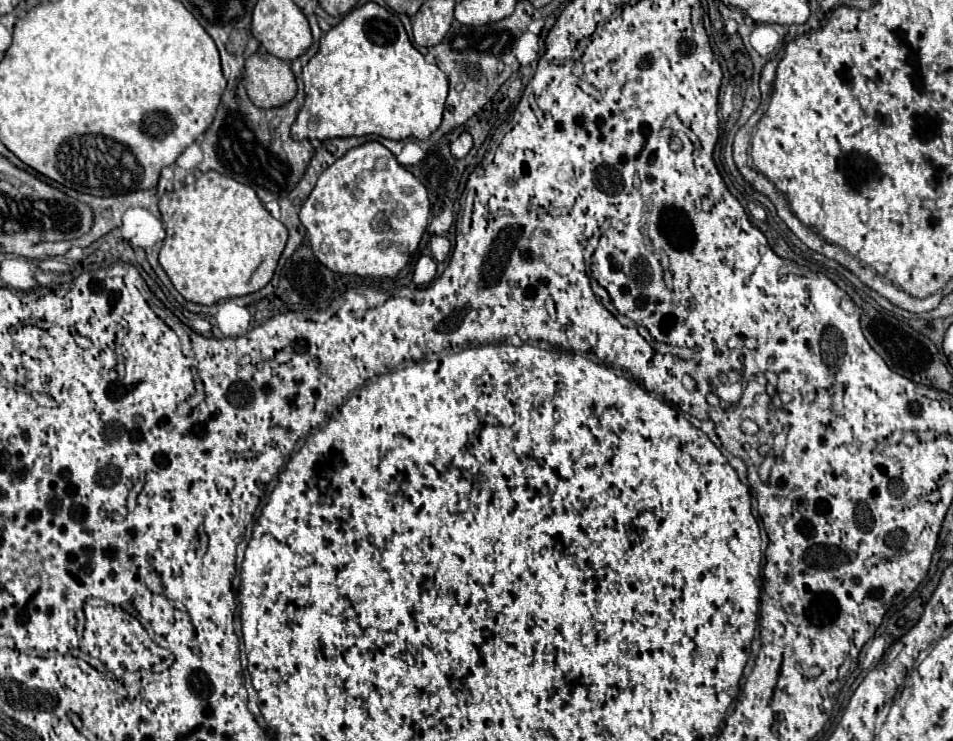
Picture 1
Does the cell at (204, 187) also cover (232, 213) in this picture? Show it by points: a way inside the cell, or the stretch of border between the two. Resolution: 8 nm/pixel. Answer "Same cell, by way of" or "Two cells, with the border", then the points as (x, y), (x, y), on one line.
Same cell, by way of (218, 203)

